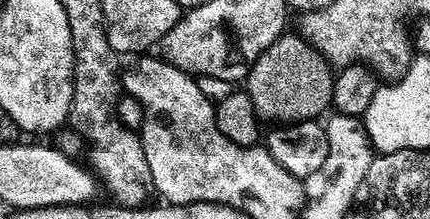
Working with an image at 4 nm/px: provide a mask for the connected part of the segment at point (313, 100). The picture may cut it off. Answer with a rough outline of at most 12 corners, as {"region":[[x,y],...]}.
{"region":[[283,33],[244,90],[266,125],[317,120],[332,67]]}

